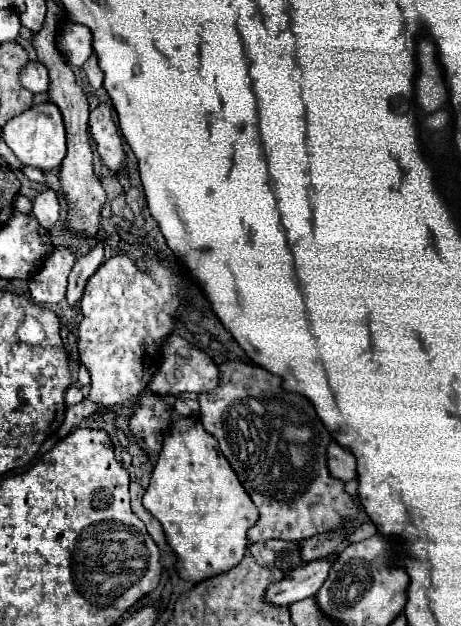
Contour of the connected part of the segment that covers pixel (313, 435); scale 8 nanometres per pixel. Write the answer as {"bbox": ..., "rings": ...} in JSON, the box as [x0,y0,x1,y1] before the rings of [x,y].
{"bbox":[200,361,358,543],"rings":[[[226,361],[218,365],[220,381],[218,387],[200,393],[200,423],[204,429],[218,439],[222,455],[228,459],[236,471],[240,483],[252,497],[258,507],[258,521],[250,527],[248,537],[252,543],[282,539],[282,541],[300,541],[330,529],[342,527],[348,521],[356,519],[358,507],[352,497],[344,491],[344,483],[334,479],[326,467],[326,445],[332,441],[330,433],[314,413],[314,407],[298,393],[288,393],[280,385],[280,377],[268,373],[266,369],[242,363]]]}

